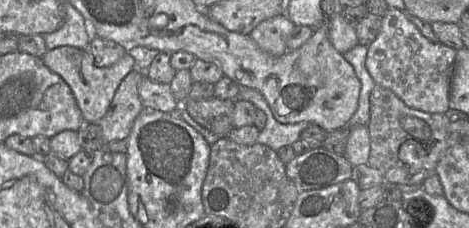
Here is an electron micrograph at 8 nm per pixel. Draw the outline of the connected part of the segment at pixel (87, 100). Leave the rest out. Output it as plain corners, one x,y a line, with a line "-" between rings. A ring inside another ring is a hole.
60,46
42,57
44,64
58,74
70,87
86,123
98,123
107,112
117,88
124,77
135,68
133,57
127,53
109,67
97,67
89,50

